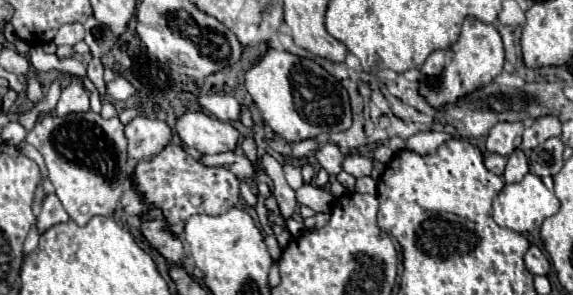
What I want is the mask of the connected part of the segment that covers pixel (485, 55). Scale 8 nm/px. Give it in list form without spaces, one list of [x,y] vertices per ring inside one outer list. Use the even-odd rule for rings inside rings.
[[[466,17],[462,25],[460,39],[444,51],[434,51],[420,67],[420,93],[430,105],[452,103],[458,97],[474,91],[478,85],[490,83],[502,73],[504,67],[504,47],[502,37],[494,25],[486,25],[474,17]]]

